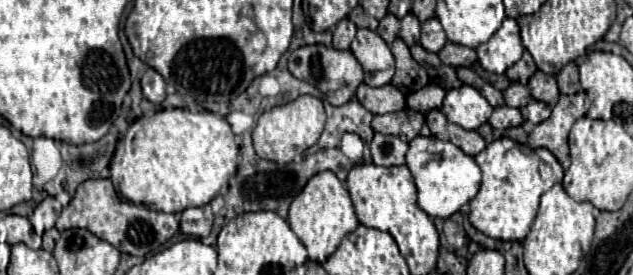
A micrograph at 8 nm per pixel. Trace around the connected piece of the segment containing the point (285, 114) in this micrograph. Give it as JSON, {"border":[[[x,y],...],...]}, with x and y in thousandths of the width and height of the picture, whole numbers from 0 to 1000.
{"border":[[[476,345],[453,382],[431,389],[406,433],[406,462],[400,469],[403,556],[412,578],[425,578],[425,585],[434,585],[441,600],[450,600],[450,593],[463,585],[463,571],[469,556],[479,556],[491,527],[501,520],[501,505],[510,484],[513,433],[517,425],[513,425],[510,367],[504,353],[494,353],[494,345]]]}

